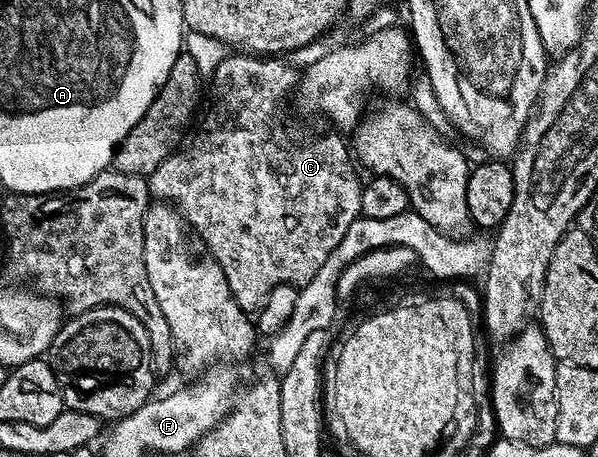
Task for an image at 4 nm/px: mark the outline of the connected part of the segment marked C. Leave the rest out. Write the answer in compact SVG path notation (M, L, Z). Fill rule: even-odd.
M231 52L221 60L221 64L217 64L215 71L209 75L209 82L211 82L211 95L208 98L206 95L205 105L197 121L192 125L187 137L180 142L179 149L170 154L164 162L157 164L157 168L147 178L147 189L152 199L174 206L183 215L184 223L194 233L195 230L199 233L200 240L207 245L207 250L211 253L208 255L221 268L221 272L225 272L225 280L229 280L229 292L233 292L239 307L248 312L255 312L263 305L269 292L273 292L273 288L281 284L298 288L313 280L313 276L317 276L317 268L321 268L321 264L325 264L325 259L329 257L329 252L337 248L337 243L341 240L341 236L345 236L349 224L360 218L364 183L359 182L360 171L353 161L348 143L344 139L343 143L338 138L340 137L338 133L319 134L316 138L298 138L298 128L287 123L283 109L287 106L287 97L293 94L297 86L297 70L295 74L294 68L287 63L287 60L279 56L252 56L247 52Z

